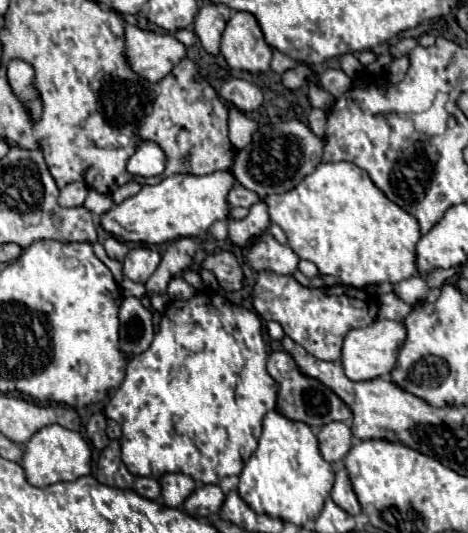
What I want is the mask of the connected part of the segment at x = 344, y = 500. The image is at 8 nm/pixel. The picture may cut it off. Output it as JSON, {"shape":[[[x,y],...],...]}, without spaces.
{"shape":[[[345,469],[337,471],[337,477],[335,477],[335,485],[331,489],[331,499],[347,513],[351,513],[353,517],[361,513],[361,505],[357,501],[357,495],[351,487],[351,481],[349,481],[349,475]]]}

